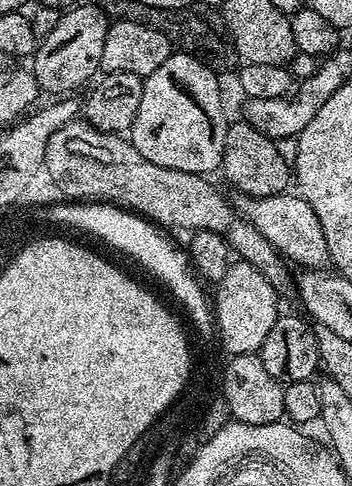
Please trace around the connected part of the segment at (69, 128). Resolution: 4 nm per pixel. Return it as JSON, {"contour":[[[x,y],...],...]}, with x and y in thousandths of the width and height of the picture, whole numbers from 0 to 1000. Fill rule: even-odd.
{"contour":[[[224,245],[185,255],[136,288],[122,348],[188,407],[324,420],[403,442],[472,475],[611,475],[636,488],[682,535],[710,537],[776,595],[807,599],[818,586],[824,593],[824,547],[787,512],[724,475],[710,455],[673,444],[653,412],[597,374],[597,366],[429,335],[386,311],[375,290],[341,276],[287,272]]]}

